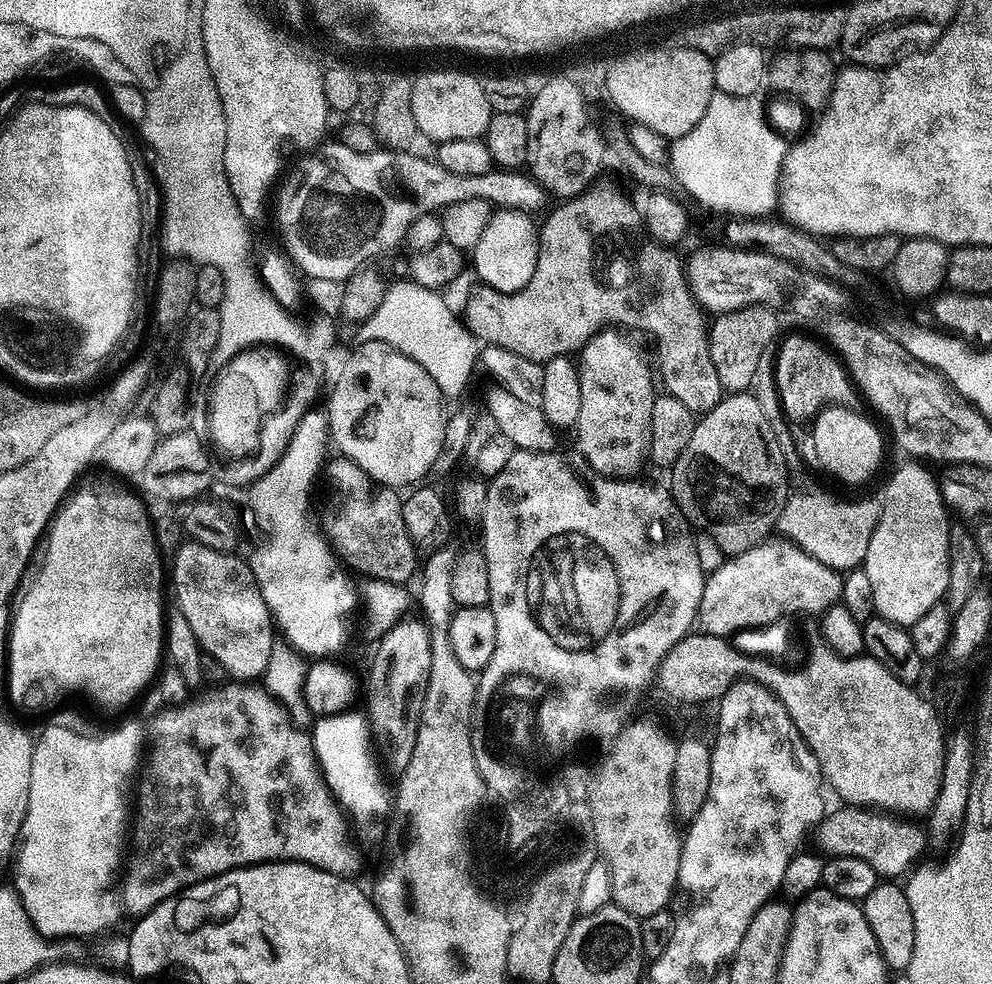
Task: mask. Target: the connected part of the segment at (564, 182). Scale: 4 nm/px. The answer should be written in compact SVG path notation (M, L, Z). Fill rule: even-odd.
M560 76L554 80L548 80L540 89L535 89L530 103L526 109L528 129L530 130L530 142L528 143L527 171L533 180L544 189L549 197L560 196L561 201L571 200L591 188L600 167L604 164L604 136L596 129L588 108L584 105L584 96L576 89L575 84Z

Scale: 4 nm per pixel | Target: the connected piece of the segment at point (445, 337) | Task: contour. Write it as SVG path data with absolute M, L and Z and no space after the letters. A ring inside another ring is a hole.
M411 282L389 285L380 308L359 327L360 340L382 341L414 359L438 383L447 398L460 395L469 384L480 356L480 343L459 315L450 312L442 295L433 288Z

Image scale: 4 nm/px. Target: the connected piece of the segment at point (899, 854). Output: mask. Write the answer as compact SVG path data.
M859 806L839 807L833 812L831 809L814 829L816 844L821 848L817 849L825 857L862 858L862 862L874 866L877 877L900 878L896 876L903 877L917 863L915 860L926 852L926 832L923 827L916 825L919 823L894 814L885 814L880 810Z

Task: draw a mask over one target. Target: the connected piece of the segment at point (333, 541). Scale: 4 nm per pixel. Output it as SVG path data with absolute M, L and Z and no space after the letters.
M329 459L322 469L322 480L328 483L328 489L324 492L324 509L320 512L318 527L324 539L353 573L407 585L415 572L417 575L418 553L406 530L401 493L372 480L370 474L352 460L335 459Z

